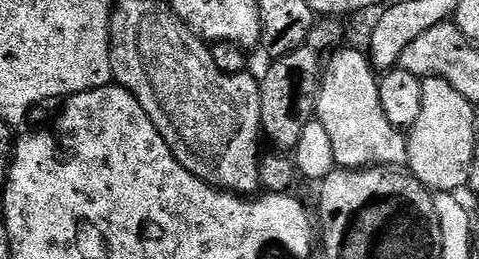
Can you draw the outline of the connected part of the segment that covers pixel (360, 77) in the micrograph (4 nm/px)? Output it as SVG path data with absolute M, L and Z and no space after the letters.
M345 47L335 50L325 60L322 88L318 90L318 110L316 112L316 118L322 122L324 129L328 129L328 137L332 137L332 153L335 164L342 169L401 168L406 163L407 136L399 128L394 127L392 121L388 121L388 116L384 114L384 105L380 105L379 76L374 70L367 52L365 50L353 51L352 48Z

